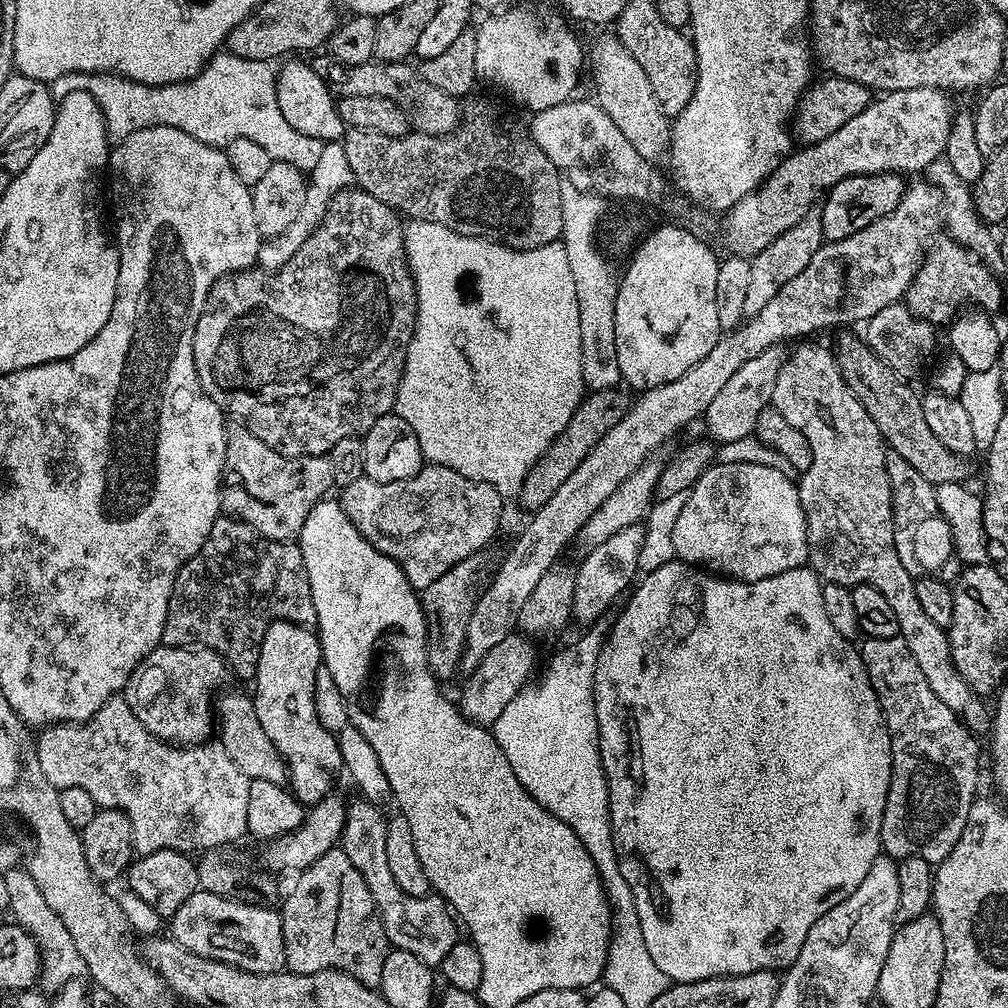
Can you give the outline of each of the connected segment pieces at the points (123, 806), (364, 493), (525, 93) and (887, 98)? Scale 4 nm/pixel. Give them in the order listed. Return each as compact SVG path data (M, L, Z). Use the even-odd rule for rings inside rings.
M122 698L107 700L98 710L98 714L94 714L83 724L54 724L45 727L35 737L34 743L38 754L38 766L42 766L42 774L46 774L46 782L50 782L57 790L78 786L78 790L86 790L90 794L90 798L94 798L94 802L100 808L118 808L126 814L126 818L130 818L132 823L132 847L140 856L167 848L192 854L195 853L195 848L200 848L199 850L224 848L225 846L232 846L235 840L245 839L248 836L246 809L248 799L250 799L250 780L246 774L242 774L242 770L238 770L238 766L234 766L230 754L226 754L224 747L219 742L177 746L162 741L154 734L150 734L150 730L146 730L146 726L142 726L142 722L138 722L138 718L134 718L130 706Z
M425 463L414 478L406 478L398 482L374 482L368 476L358 478L358 482L350 482L343 485L342 494L338 499L346 518L354 522L358 534L374 546L386 558L398 562L402 574L410 582L414 590L422 590L430 586L430 582L442 578L446 570L450 570L458 562L471 560L477 555L479 548L484 548L492 540L492 535L496 532L496 527L500 524L500 504L502 497L494 486L486 482L474 482L458 470L450 470L446 466Z
M511 8L487 15L475 31L477 77L498 88L514 103L529 108L532 114L573 99L580 67L586 64L586 52L580 49L579 38L564 25L565 17L548 16L540 21L524 8Z
M919 88L918 90L898 90L897 92L885 92L879 98L873 99L871 104L866 106L866 110L862 110L862 114L857 114L855 118L850 118L850 122L846 122L846 126L842 126L842 130L834 130L834 134L830 134L830 138L822 138L822 142L817 144L806 144L797 147L788 153L783 162L773 170L764 182L756 187L753 192L746 194L746 198L742 198L742 202L738 202L733 208L728 209L722 216L722 232L724 228L724 244L729 248L728 252L733 256L742 256L751 258L761 252L766 246L770 246L770 242L774 242L774 238L778 234L782 234L786 230L790 230L790 226L794 226L798 222L802 222L802 218L808 212L813 211L812 204L821 199L828 191L831 190L838 182L842 182L842 178L850 178L851 176L873 176L879 172L894 172L897 174L909 174L908 172L916 172L912 174L923 173L929 166L930 162L941 159L944 154L946 140L950 138L950 126L954 119L954 107L947 100L945 93L938 88Z

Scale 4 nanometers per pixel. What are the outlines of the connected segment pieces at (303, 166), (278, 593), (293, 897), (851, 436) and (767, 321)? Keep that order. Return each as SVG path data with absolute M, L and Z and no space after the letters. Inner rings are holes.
M224 50L209 60L208 65L193 78L184 80L180 84L139 84L133 80L126 80L115 74L81 74L71 72L51 81L53 100L59 102L71 92L91 92L93 98L104 115L108 127L108 135L113 141L126 138L126 134L134 134L134 130L142 130L156 119L160 126L174 126L178 130L186 130L190 138L198 138L198 142L206 142L210 146L223 149L234 138L250 138L250 142L258 142L266 154L274 162L294 166L299 172L308 174L318 162L322 154L324 142L318 138L310 138L294 130L278 108L275 94L277 65L270 60L251 60L238 58L230 51Z
M227 514L217 516L198 554L194 554L194 558L190 558L190 562L186 562L176 575L166 626L162 630L163 643L169 648L199 646L214 650L228 663L233 677L251 681L256 674L262 638L276 620L289 620L305 626L316 623L310 578L306 578L306 562L302 562L299 543L271 540L255 532L249 524L243 524Z
M337 846L331 848L322 858L318 858L309 868L295 877L296 885L288 892L284 900L284 908L279 909L282 922L282 938L284 939L284 962L289 972L298 974L314 974L318 970L342 970L368 988L379 989L382 982L382 965L390 951L386 930L376 911L376 904L366 886L366 878L358 874L358 866L346 858L344 849Z
M800 342L795 345L797 347L793 352L787 353L786 359L782 367L778 370L778 378L774 382L774 390L770 401L771 407L778 410L778 414L782 414L782 418L786 418L786 422L790 426L794 426L798 430L802 430L802 434L806 438L806 442L810 442L810 466L805 472L799 473L798 487L800 490L800 501L802 502L802 510L806 516L806 538L808 539L808 564L817 576L823 578L830 584L846 584L855 586L857 584L869 584L878 590L882 590L882 595L886 597L886 602L890 602L890 607L894 609L894 615L898 617L898 635L905 640L906 646L914 654L914 662L918 662L918 670L922 670L922 675L926 678L926 682L930 682L930 690L934 690L934 694L938 694L938 698L942 702L946 702L946 706L950 706L950 710L954 710L957 716L963 720L964 724L974 734L987 733L990 728L990 708L988 708L983 699L972 691L972 687L962 678L962 674L958 674L958 670L952 661L952 651L950 650L950 642L945 629L938 626L938 622L934 622L934 618L926 615L926 610L922 610L922 602L918 602L918 594L916 593L916 580L906 570L906 566L902 566L902 562L898 562L898 550L894 550L894 534L892 533L892 495L890 494L890 478L886 478L886 445L878 426L874 426L874 418L870 418L870 414L866 414L866 410L862 406L862 402L858 402L858 398L854 398L852 391L846 386L846 382L842 378L840 368L836 365L836 358L831 347L823 348L820 344L808 344L812 342Z
M927 179L913 180L916 181L905 187L898 206L894 206L890 214L879 216L870 222L870 226L858 230L858 234L850 234L850 238L821 244L800 274L794 274L794 278L790 278L790 282L786 282L786 286L782 286L782 290L778 290L778 294L774 294L774 298L770 298L758 314L747 317L733 330L725 331L710 354L706 354L702 362L690 366L682 378L641 391L633 399L626 415L600 439L599 444L588 451L574 474L570 474L570 478L554 490L554 498L531 513L532 521L513 542L492 582L477 597L467 623L466 642L460 660L463 673L471 673L491 648L517 629L518 614L522 606L526 606L526 598L530 598L534 586L538 586L538 582L559 561L556 559L560 551L579 537L590 514L594 514L594 510L598 510L602 502L606 502L606 498L610 498L610 494L614 494L614 490L618 490L618 486L622 486L622 482L638 470L642 461L657 451L659 444L666 443L683 424L699 421L710 402L714 402L718 390L730 382L742 362L784 342L780 340L794 342L811 337L808 336L811 332L820 332L823 328L859 325L874 318L878 310L886 310L886 306L905 299L924 261L926 246L932 243L939 233L936 231L942 228L939 190Z

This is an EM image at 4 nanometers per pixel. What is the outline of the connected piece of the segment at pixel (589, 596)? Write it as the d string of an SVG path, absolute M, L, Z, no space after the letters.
M643 523L626 526L626 530L618 530L618 534L606 538L602 546L587 549L588 557L581 562L580 569L577 567L574 572L576 581L572 599L572 620L575 623L584 624L583 626L595 624L620 595L623 597L633 587L637 579L636 571L640 568L640 551L644 548L644 527Z

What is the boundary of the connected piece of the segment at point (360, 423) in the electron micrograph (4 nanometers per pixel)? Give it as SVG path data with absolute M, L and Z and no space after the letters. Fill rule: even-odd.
M349 186L343 188L332 201L328 204L328 212L322 218L322 222L315 228L306 238L306 242L302 242L302 246L294 254L294 258L290 258L290 262L286 262L286 266L282 266L277 272L265 272L259 266L253 266L242 272L234 272L230 276L220 276L214 282L214 286L210 286L206 302L202 306L202 314L196 323L194 330L194 342L192 343L192 353L194 354L194 366L198 374L198 382L202 386L202 390L217 404L220 409L227 414L233 421L239 422L250 430L250 434L254 434L254 438L262 438L262 442L266 442L266 446L270 446L274 450L278 450L278 454L283 456L322 456L327 454L334 446L334 442L342 442L342 438L350 438L351 436L363 437L365 432L370 430L370 426L374 426L374 422L378 422L378 418L389 415L396 407L396 391L400 385L400 379L404 373L404 359L406 358L406 350L408 343L412 340L412 328L416 324L416 284L412 281L412 273L408 271L408 261L404 254L404 230L405 225L402 221L401 213L395 212L390 206L386 206L386 202L382 202L378 198L374 198L369 192L364 191L359 186Z

